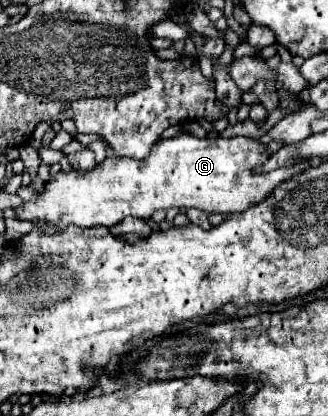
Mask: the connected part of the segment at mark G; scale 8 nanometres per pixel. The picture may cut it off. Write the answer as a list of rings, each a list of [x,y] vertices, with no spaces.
[[[180,133],[172,139],[160,139],[154,147],[148,159],[136,161],[136,159],[126,159],[126,157],[116,157],[116,159],[104,159],[102,165],[94,167],[92,171],[72,171],[64,173],[60,171],[56,177],[50,177],[46,183],[46,189],[40,191],[36,201],[22,203],[22,207],[16,209],[20,219],[40,219],[46,221],[46,225],[80,225],[80,227],[94,227],[94,225],[104,225],[112,227],[120,223],[124,217],[132,215],[138,219],[150,219],[154,211],[158,209],[188,209],[196,207],[204,213],[220,213],[220,215],[232,215],[232,213],[242,213],[244,209],[250,209],[252,205],[258,205],[272,193],[272,189],[292,177],[298,177],[304,169],[312,167],[312,161],[304,160],[295,163],[290,167],[290,171],[270,171],[270,173],[254,173],[254,167],[258,163],[268,161],[268,151],[266,145],[262,145],[258,139],[250,137],[232,137],[232,139],[198,139],[190,133]]]

